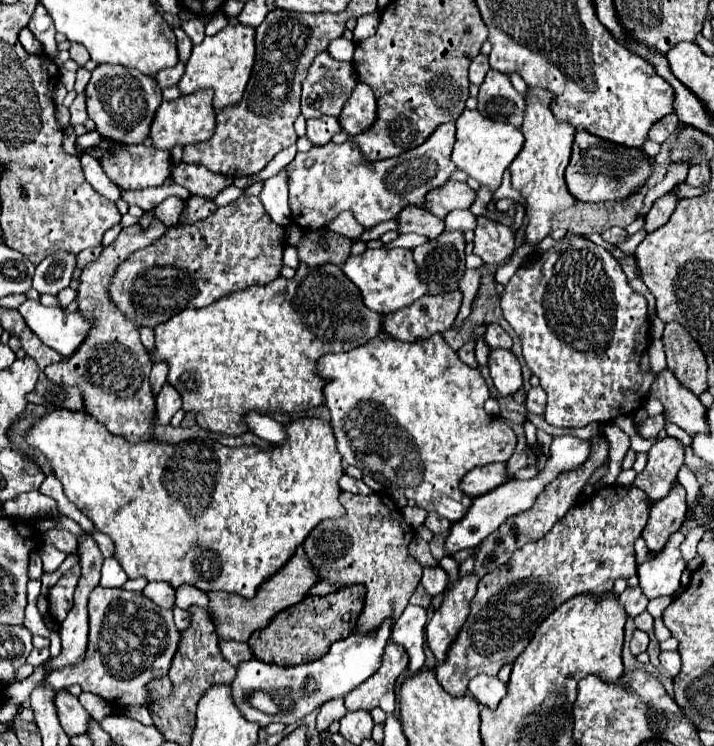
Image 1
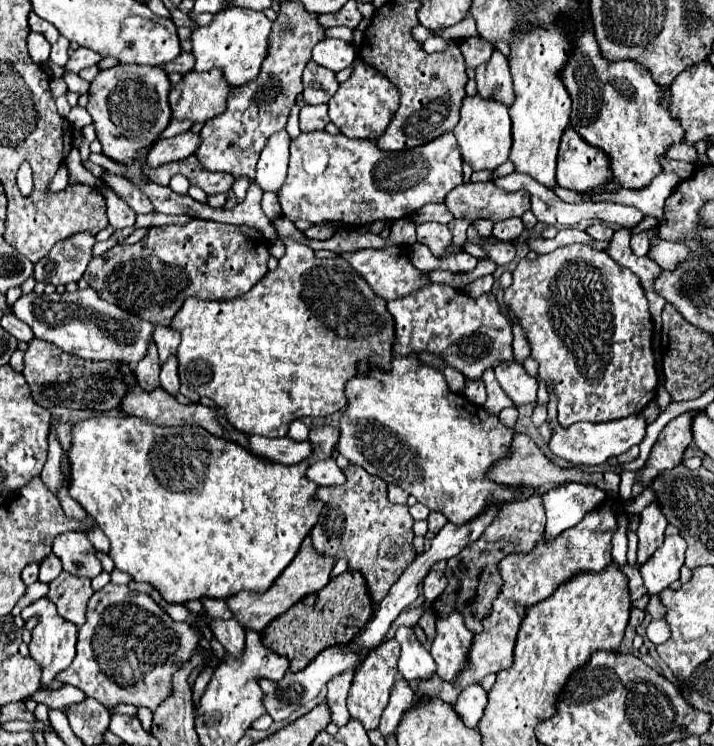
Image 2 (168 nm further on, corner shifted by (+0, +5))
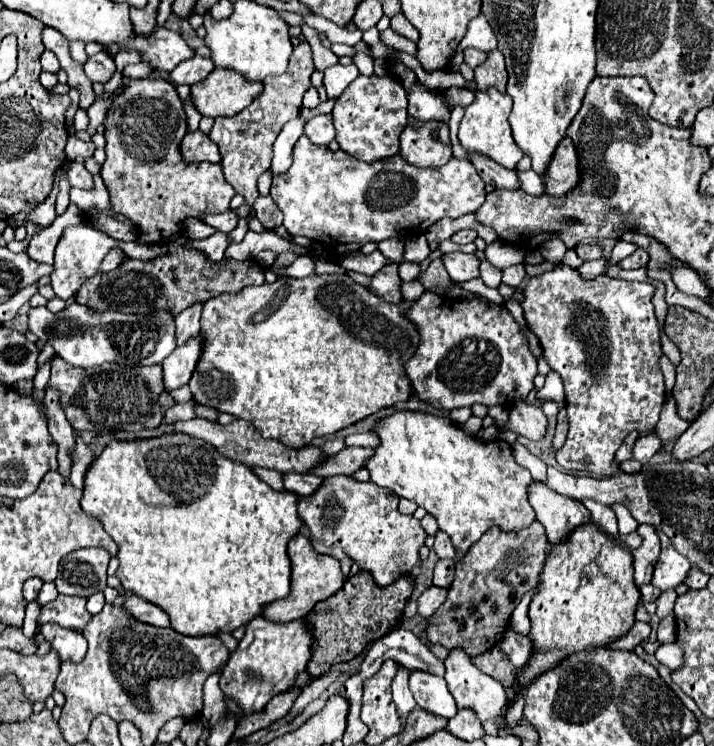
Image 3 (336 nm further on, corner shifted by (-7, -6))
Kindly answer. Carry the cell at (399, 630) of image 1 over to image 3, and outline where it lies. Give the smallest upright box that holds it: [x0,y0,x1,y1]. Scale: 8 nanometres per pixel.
[409,670,457,718]

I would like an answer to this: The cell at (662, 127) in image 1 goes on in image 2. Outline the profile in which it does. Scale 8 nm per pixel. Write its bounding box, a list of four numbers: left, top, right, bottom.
[666,141,697,164]

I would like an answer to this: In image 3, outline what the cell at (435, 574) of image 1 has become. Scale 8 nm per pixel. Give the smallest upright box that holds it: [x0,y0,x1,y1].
[419,586,447,618]

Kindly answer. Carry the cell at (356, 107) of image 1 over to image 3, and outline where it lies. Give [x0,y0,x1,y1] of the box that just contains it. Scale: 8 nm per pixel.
[333,76,407,162]

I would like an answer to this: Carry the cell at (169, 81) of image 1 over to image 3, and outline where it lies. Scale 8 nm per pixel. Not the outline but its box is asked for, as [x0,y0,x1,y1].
[169,54,215,86]

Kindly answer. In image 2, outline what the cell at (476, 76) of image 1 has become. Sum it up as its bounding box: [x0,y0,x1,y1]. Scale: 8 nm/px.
[460,37,494,69]

